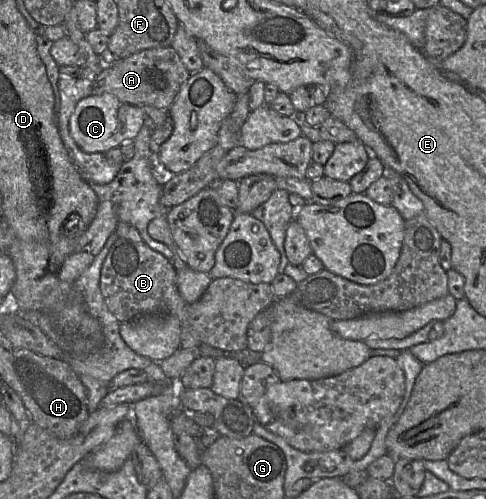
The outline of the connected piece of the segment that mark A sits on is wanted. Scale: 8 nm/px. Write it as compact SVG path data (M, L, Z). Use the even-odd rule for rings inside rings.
M172 46L146 49L128 57L117 59L113 64L104 64L93 83L93 93L108 93L114 95L123 103L141 107L149 105L168 111L181 86L190 75ZM157 77L164 77L166 80L165 88L158 89L153 85L153 79Z

